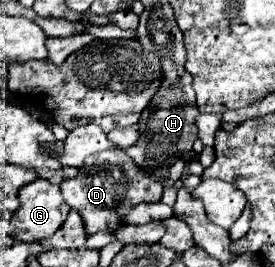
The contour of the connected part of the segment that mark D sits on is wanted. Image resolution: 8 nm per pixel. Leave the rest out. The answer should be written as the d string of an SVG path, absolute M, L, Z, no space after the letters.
M109 148L107 152L89 156L75 178L61 182L61 194L65 202L83 216L89 234L107 228L117 230L123 224L117 220L121 220L131 206L141 202L159 202L163 188L163 176L143 176L143 172L131 164L131 158L121 148Z

